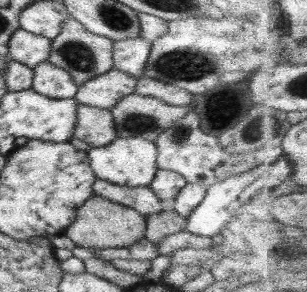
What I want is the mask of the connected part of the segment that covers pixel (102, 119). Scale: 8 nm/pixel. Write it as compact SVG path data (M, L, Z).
M77 103L77 122L73 137L83 140L91 147L110 144L118 137L111 112Z

